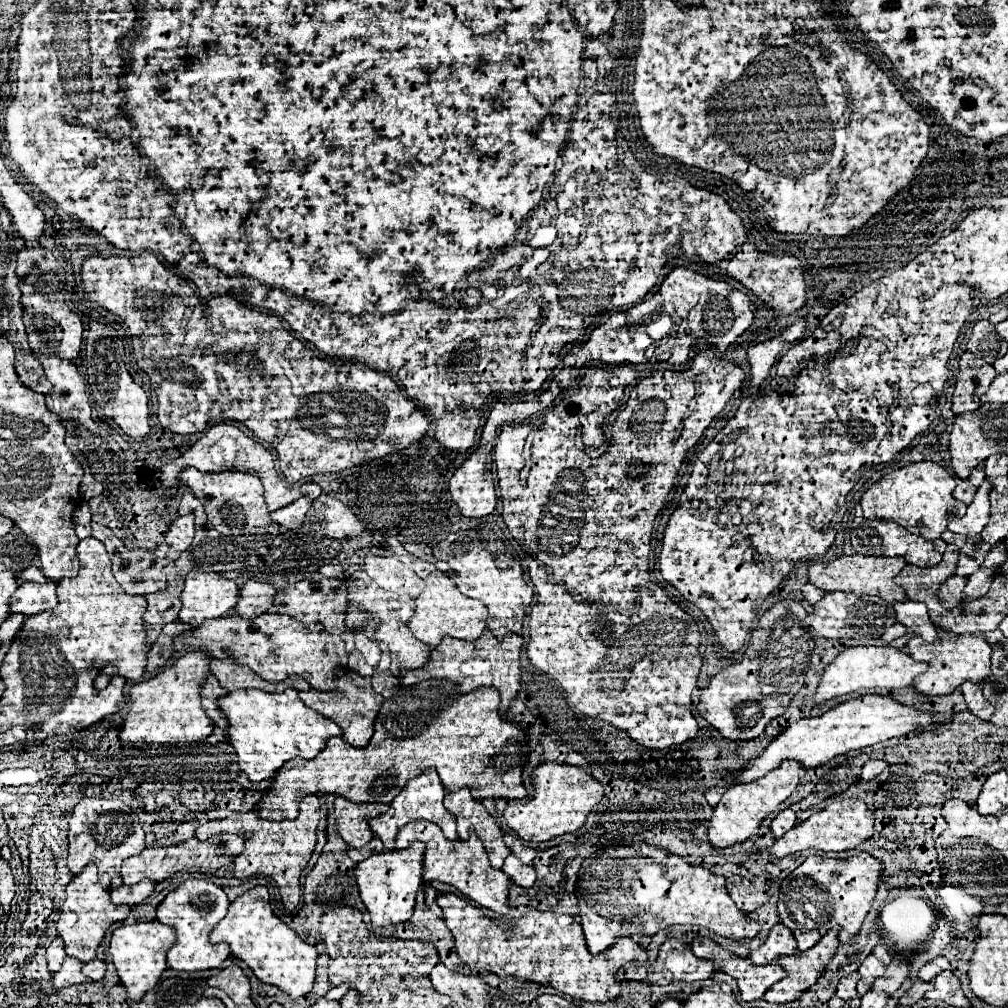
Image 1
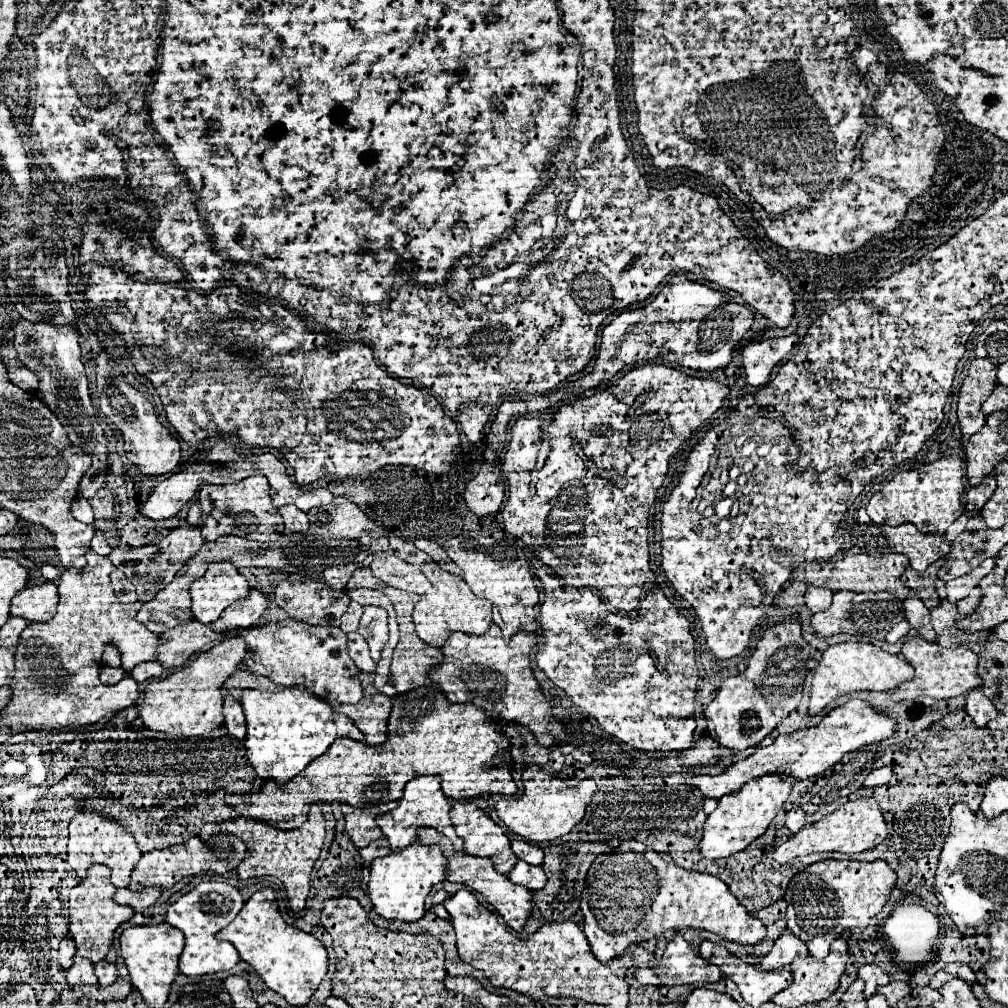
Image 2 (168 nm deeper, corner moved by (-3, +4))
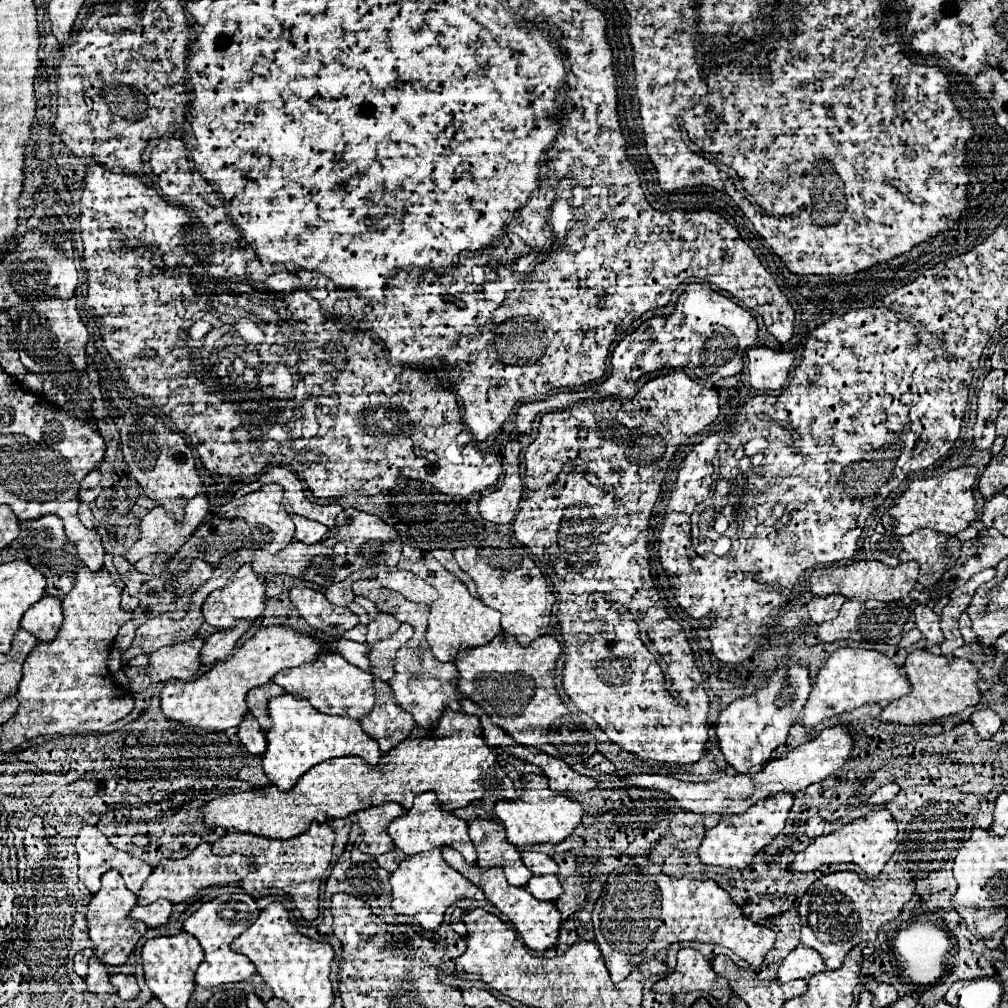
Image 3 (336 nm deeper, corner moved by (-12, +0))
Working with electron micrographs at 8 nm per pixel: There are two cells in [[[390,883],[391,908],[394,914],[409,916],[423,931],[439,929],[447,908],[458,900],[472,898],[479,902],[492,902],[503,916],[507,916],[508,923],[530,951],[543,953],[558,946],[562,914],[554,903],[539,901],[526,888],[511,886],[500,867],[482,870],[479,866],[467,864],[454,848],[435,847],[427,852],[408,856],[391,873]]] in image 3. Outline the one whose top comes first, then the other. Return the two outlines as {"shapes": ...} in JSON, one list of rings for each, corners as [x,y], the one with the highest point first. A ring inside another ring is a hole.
{"shapes":[[[[435,847],[427,852],[408,856],[391,873],[392,886],[391,908],[395,915],[409,916],[414,924],[423,931],[436,931],[444,921],[445,911],[455,902],[463,899],[473,899],[479,902],[487,900],[483,890],[464,878],[461,873],[445,862],[442,849]]],[[[450,847],[442,848],[442,855],[447,864],[475,886],[481,888],[487,900],[492,902],[503,916],[507,916],[508,923],[512,925],[518,937],[523,939],[530,951],[543,953],[549,948],[558,946],[562,914],[554,903],[539,901],[526,888],[511,886],[507,882],[504,870],[500,867],[482,870],[479,866],[469,865],[457,850]]]]}

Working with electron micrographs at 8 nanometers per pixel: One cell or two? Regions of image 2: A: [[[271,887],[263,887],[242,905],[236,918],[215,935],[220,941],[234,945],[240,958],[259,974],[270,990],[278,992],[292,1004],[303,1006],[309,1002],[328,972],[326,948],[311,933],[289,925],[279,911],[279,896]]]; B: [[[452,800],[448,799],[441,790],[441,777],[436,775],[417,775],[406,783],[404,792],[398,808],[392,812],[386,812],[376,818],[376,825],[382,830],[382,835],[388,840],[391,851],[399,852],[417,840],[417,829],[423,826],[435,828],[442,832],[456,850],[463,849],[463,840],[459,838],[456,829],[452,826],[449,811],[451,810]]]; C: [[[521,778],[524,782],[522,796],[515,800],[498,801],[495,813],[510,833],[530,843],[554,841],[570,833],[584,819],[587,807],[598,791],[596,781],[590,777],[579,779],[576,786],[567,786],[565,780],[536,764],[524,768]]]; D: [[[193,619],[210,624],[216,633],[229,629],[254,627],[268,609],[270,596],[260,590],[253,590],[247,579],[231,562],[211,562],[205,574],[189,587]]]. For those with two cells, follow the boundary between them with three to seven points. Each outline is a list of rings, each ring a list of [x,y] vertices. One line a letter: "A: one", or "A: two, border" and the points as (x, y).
A: one
B: one
C: one
D: two, border (251, 589), (247, 596), (232, 601), (210, 624)

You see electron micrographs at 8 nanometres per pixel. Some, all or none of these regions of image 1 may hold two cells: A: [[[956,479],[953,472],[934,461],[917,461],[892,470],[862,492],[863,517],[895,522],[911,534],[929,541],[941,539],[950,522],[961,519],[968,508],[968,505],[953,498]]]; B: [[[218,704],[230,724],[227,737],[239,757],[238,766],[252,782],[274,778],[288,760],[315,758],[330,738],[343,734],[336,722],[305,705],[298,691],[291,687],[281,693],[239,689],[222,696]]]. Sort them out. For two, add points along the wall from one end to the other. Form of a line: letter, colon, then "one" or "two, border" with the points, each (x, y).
A: one
B: one

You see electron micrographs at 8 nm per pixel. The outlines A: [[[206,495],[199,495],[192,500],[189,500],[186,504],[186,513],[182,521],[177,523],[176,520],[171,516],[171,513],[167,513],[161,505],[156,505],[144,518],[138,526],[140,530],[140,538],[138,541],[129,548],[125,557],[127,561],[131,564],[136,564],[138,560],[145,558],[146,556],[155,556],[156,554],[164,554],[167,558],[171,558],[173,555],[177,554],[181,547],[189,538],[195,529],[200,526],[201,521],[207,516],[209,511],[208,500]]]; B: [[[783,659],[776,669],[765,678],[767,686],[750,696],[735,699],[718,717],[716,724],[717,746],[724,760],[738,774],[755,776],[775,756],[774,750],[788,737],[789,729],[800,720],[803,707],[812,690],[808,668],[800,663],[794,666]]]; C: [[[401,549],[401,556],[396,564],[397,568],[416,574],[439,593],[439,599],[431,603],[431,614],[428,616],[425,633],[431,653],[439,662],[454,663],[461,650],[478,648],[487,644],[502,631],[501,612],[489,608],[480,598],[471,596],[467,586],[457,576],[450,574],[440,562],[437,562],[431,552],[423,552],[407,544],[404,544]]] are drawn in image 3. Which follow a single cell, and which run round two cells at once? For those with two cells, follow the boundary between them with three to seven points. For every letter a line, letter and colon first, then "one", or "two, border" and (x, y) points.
A: one
B: one
C: one

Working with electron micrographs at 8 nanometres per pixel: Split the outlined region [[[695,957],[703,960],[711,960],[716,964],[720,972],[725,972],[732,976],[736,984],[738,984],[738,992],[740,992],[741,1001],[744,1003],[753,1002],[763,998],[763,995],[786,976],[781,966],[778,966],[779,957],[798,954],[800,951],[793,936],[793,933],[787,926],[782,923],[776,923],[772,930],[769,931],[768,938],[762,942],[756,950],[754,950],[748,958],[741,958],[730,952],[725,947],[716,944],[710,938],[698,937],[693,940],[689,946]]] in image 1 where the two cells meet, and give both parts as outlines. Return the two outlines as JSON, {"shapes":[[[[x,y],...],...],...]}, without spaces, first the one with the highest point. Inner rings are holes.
{"shapes":[[[[776,923],[769,931],[768,938],[749,955],[755,966],[776,964],[779,957],[798,954],[800,951],[793,933],[782,923]]],[[[698,937],[689,946],[695,957],[711,960],[720,972],[732,976],[738,984],[741,1001],[753,1002],[763,998],[763,995],[786,976],[781,966],[770,964],[755,966],[749,958],[741,958],[725,947],[716,944],[710,938]]]]}

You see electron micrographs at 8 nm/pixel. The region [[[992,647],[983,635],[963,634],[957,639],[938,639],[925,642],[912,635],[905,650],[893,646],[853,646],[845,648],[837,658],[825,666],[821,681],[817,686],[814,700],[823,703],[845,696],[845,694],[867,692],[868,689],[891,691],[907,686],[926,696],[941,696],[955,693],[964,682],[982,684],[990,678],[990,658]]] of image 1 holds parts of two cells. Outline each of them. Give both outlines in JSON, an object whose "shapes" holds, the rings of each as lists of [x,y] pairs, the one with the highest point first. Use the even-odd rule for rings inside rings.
{"shapes":[[[[963,634],[957,639],[938,639],[925,642],[923,638],[912,635],[906,644],[905,651],[913,660],[927,664],[927,670],[913,679],[912,687],[916,692],[926,696],[941,696],[955,693],[964,682],[982,684],[990,678],[990,658],[992,647],[983,635]]],[[[853,646],[845,648],[837,658],[825,666],[821,681],[817,686],[814,700],[823,703],[828,700],[845,696],[845,694],[867,692],[868,689],[891,691],[912,686],[913,679],[927,670],[927,664],[913,660],[905,650],[893,646]]]]}

